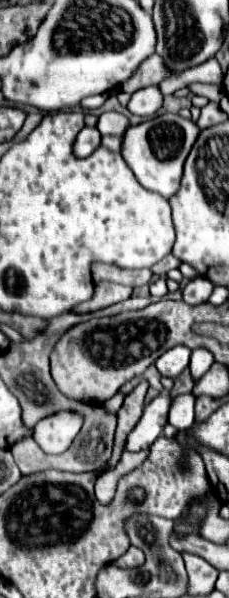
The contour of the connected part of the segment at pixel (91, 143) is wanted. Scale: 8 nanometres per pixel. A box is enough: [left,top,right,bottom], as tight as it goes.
[73,127,101,157]

